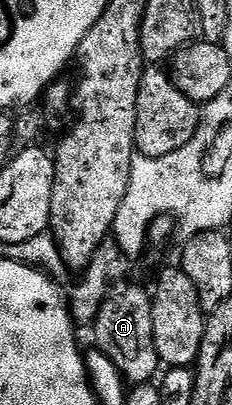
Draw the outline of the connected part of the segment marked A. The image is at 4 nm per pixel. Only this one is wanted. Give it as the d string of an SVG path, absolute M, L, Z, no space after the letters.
M115 284L92 321L94 337L98 340L95 341L97 348L102 349L104 355L108 355L112 363L116 363L116 367L120 367L131 386L153 382L160 373L160 362L152 331L153 306L151 294L147 290L145 293L138 285Z

